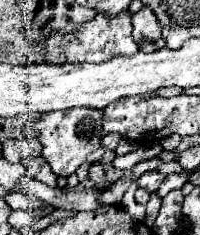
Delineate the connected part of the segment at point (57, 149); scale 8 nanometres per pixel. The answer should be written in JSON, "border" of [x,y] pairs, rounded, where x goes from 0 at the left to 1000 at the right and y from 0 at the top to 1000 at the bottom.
{"border":[[[400,455],[350,472],[270,472],[270,481],[210,481],[200,506],[170,506],[160,532],[130,532],[130,566],[160,566],[160,583],[190,583],[210,609],[210,668],[250,694],[260,728],[290,753],[360,745],[430,668],[500,626],[510,600],[510,464],[460,455]]]}

